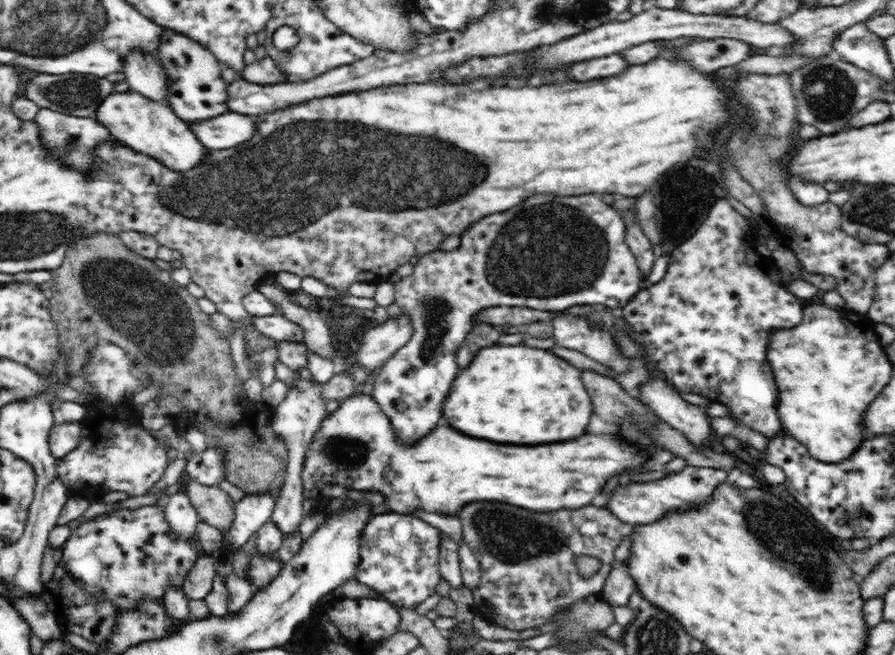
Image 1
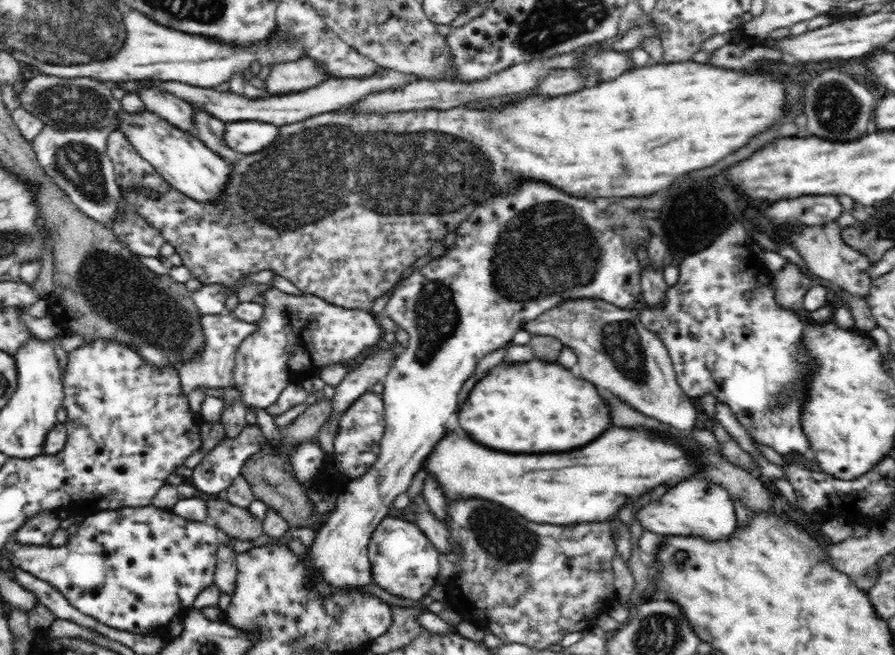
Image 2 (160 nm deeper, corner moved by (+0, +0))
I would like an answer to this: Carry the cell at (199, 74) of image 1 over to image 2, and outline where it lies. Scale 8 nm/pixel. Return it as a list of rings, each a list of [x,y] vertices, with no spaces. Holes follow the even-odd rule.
[[[194,107],[194,127],[196,127],[197,137],[212,152],[221,156],[230,166],[240,158],[242,154],[232,150],[224,141],[224,128],[226,123],[210,116],[205,110]]]

